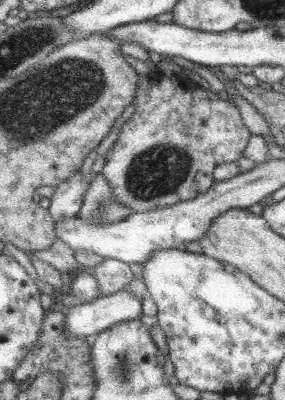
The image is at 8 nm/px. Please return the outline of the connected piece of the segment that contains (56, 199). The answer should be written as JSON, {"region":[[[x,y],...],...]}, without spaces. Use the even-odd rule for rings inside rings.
{"region":[[[78,171],[73,177],[56,186],[56,193],[53,194],[49,206],[56,223],[78,217],[83,198],[96,174],[90,172],[90,175],[90,178],[83,178]]]}

